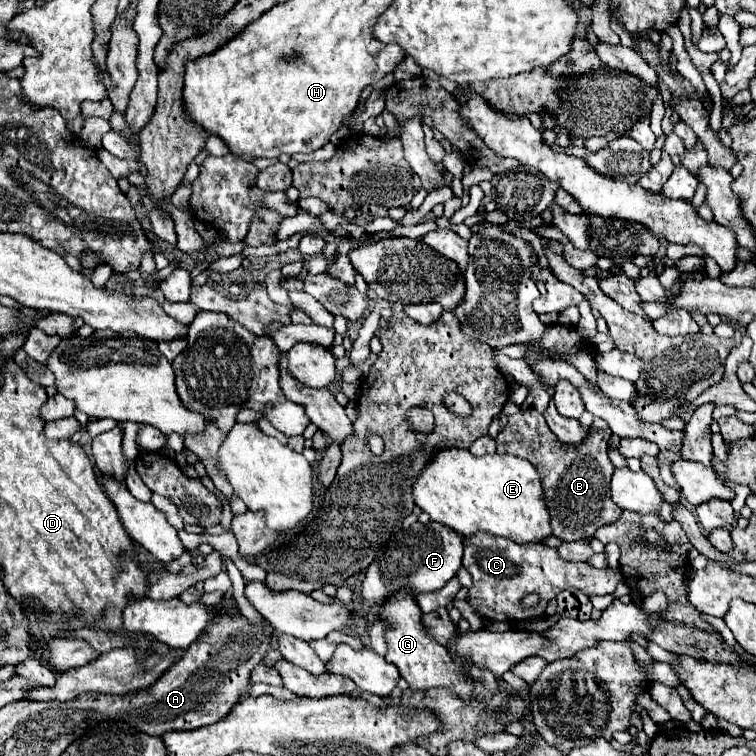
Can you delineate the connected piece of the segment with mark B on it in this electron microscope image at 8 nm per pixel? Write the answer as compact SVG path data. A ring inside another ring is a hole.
M545 418L543 426L505 426L495 438L497 454L521 456L537 466L543 476L553 534L565 542L581 540L583 536L591 538L599 526L611 524L619 518L619 506L609 498L609 482L615 470L607 456L611 430L603 418L595 418L591 426L593 428L589 430L589 438L583 442L583 446L577 448L559 442L557 436L549 430Z

